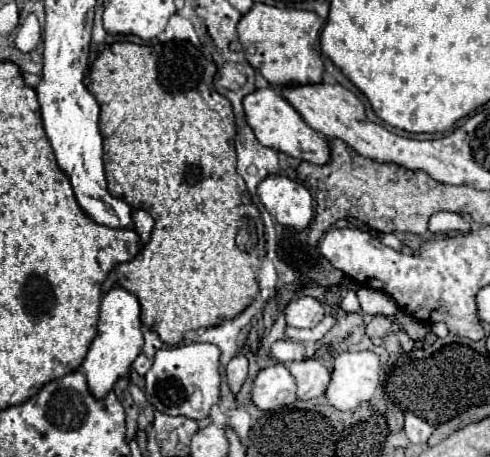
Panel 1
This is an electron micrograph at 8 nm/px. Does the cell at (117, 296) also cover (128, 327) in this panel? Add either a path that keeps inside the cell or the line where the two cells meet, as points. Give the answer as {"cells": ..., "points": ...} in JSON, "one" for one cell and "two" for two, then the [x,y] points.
{"cells":"one","points":[[127,310]]}

